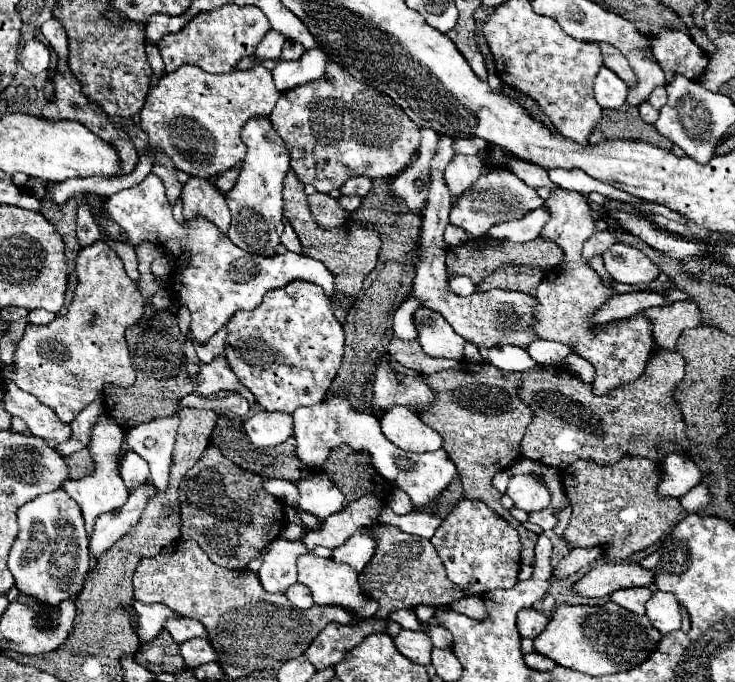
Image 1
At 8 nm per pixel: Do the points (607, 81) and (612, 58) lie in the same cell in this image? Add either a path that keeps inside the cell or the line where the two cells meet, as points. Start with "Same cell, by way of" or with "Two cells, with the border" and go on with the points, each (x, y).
Two cells, with the border (604, 65), (617, 74), (629, 87)

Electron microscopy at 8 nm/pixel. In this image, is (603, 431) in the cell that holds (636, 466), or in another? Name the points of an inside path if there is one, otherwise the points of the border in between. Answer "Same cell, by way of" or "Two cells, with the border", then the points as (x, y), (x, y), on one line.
Two cells, with the border (560, 473), (578, 459), (609, 465), (618, 462), (627, 454), (648, 458), (660, 467)

